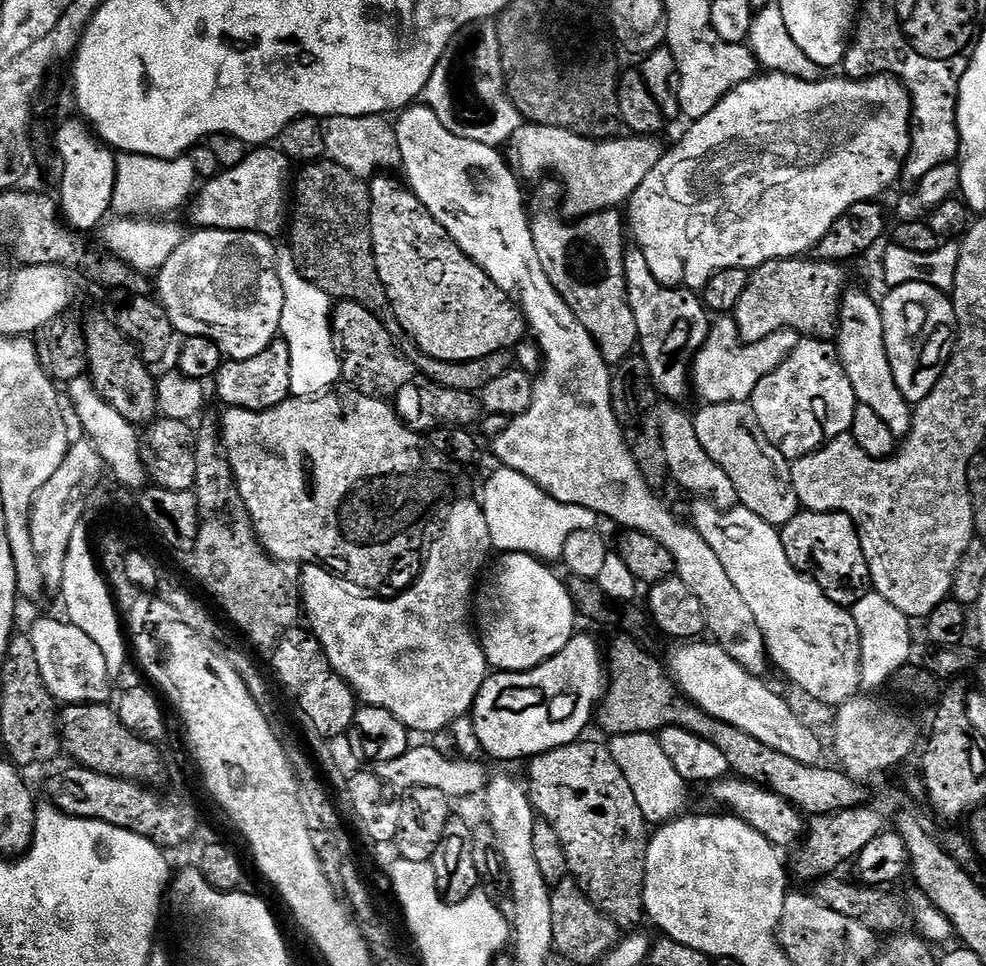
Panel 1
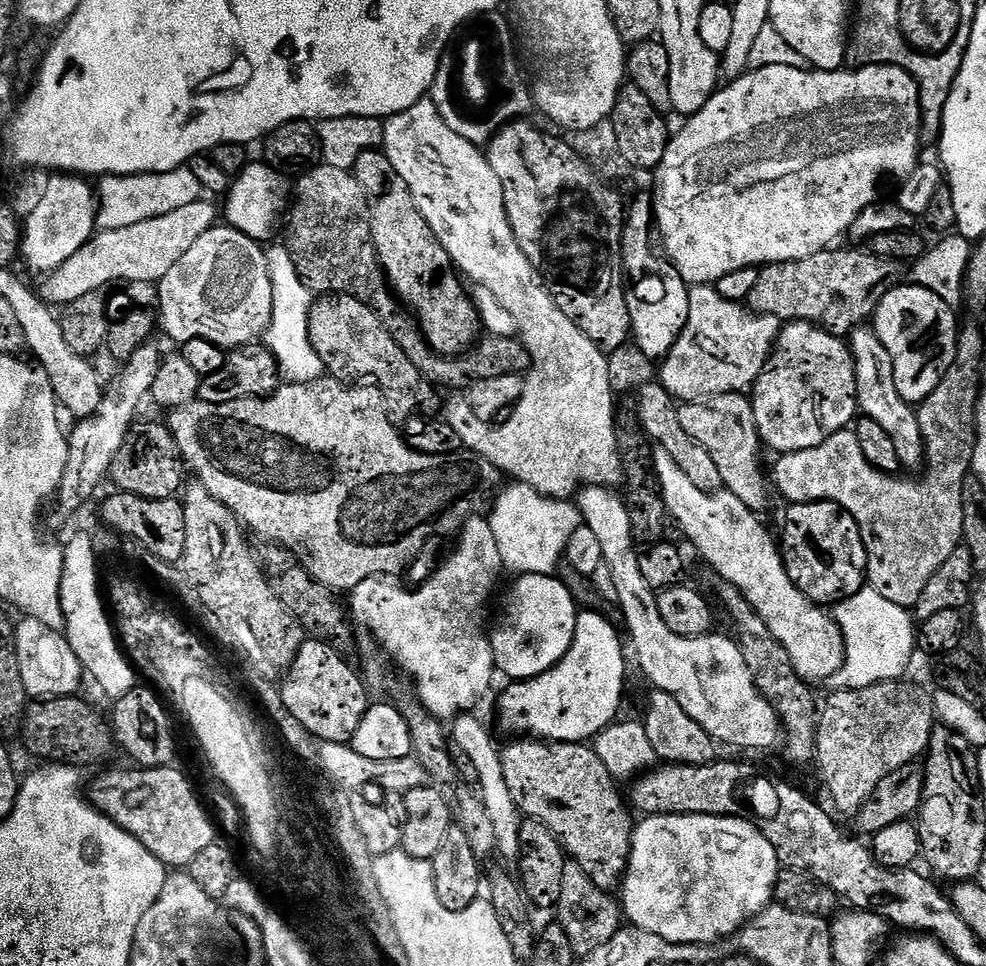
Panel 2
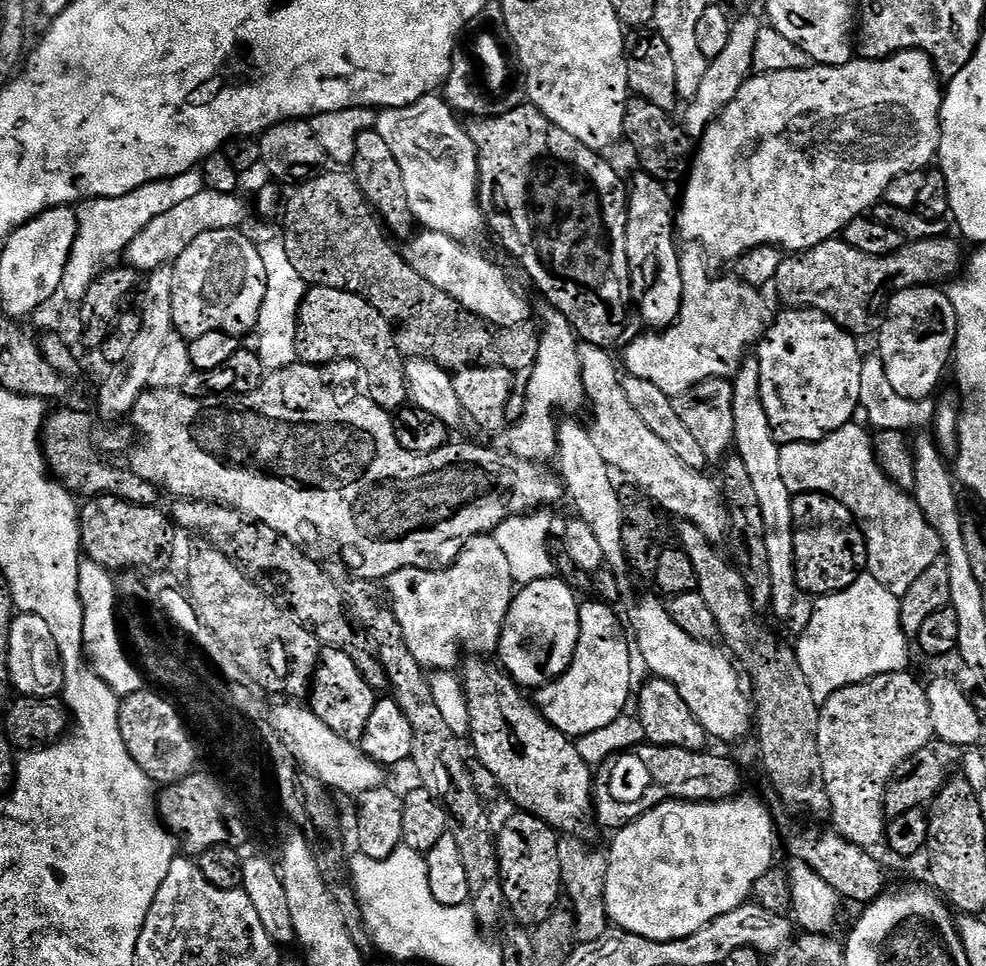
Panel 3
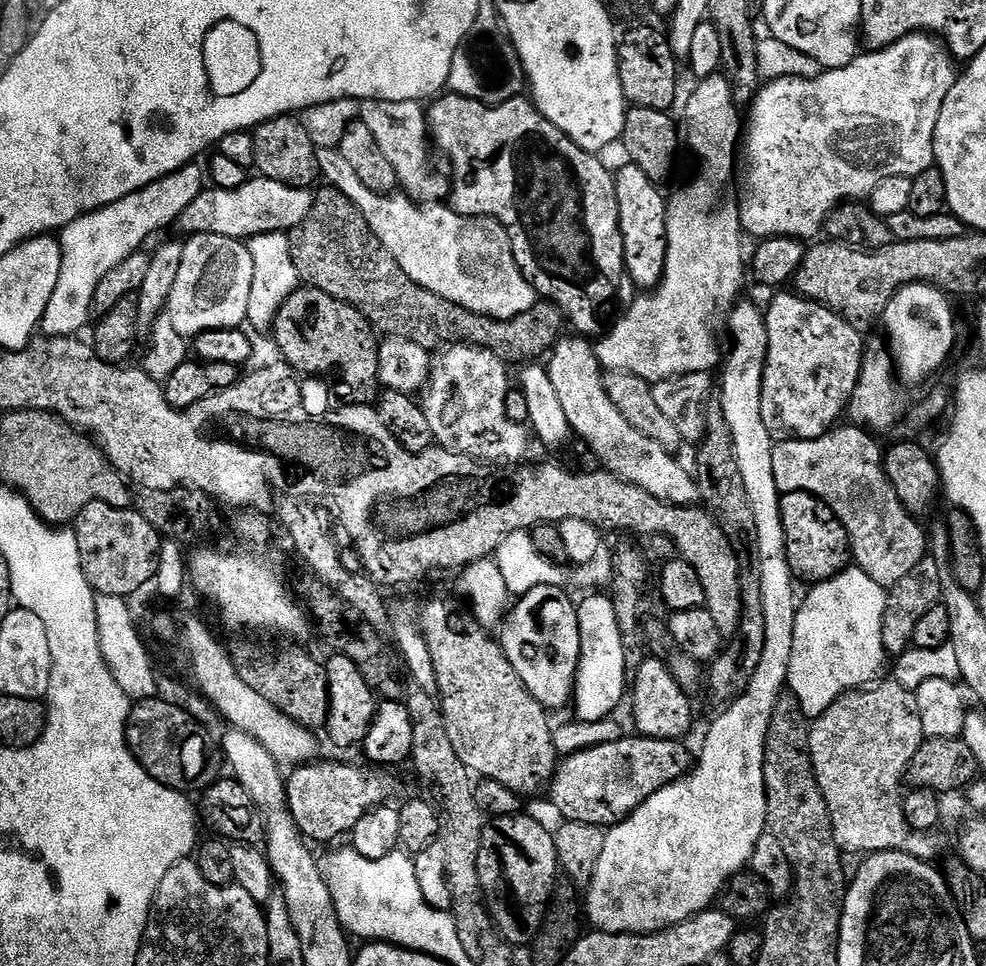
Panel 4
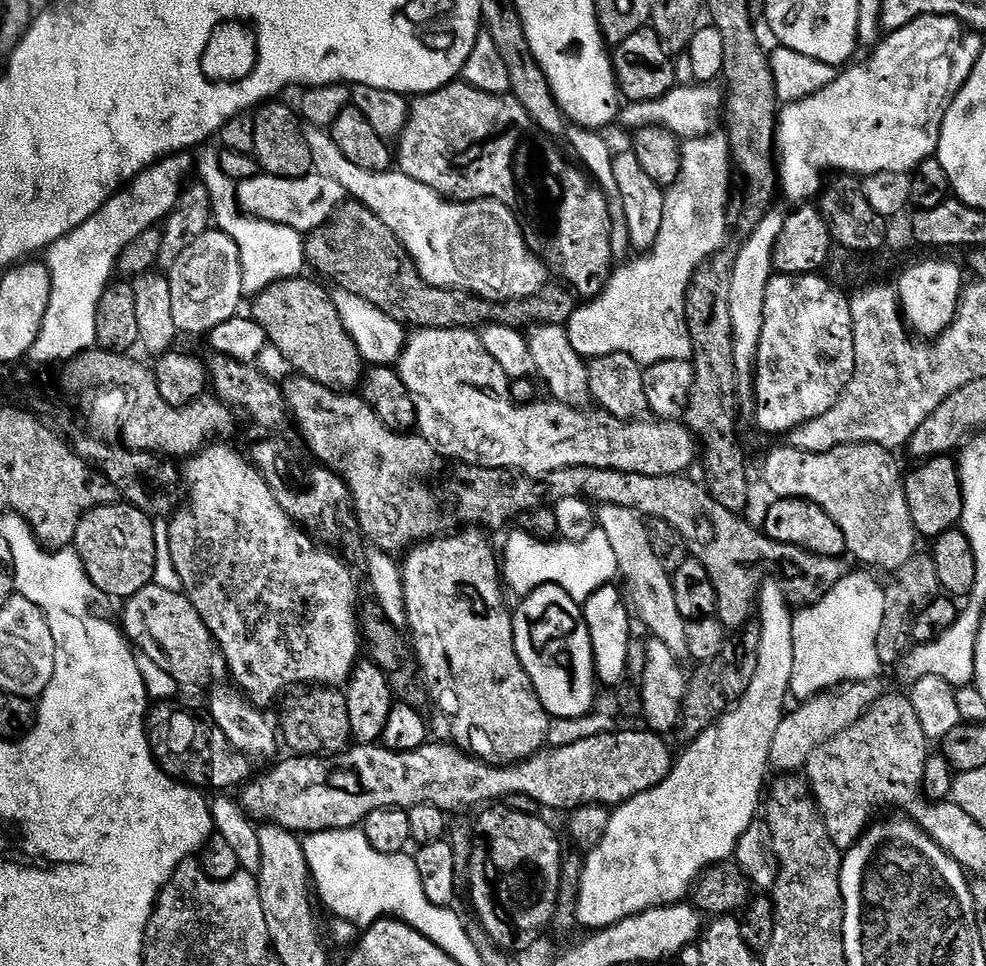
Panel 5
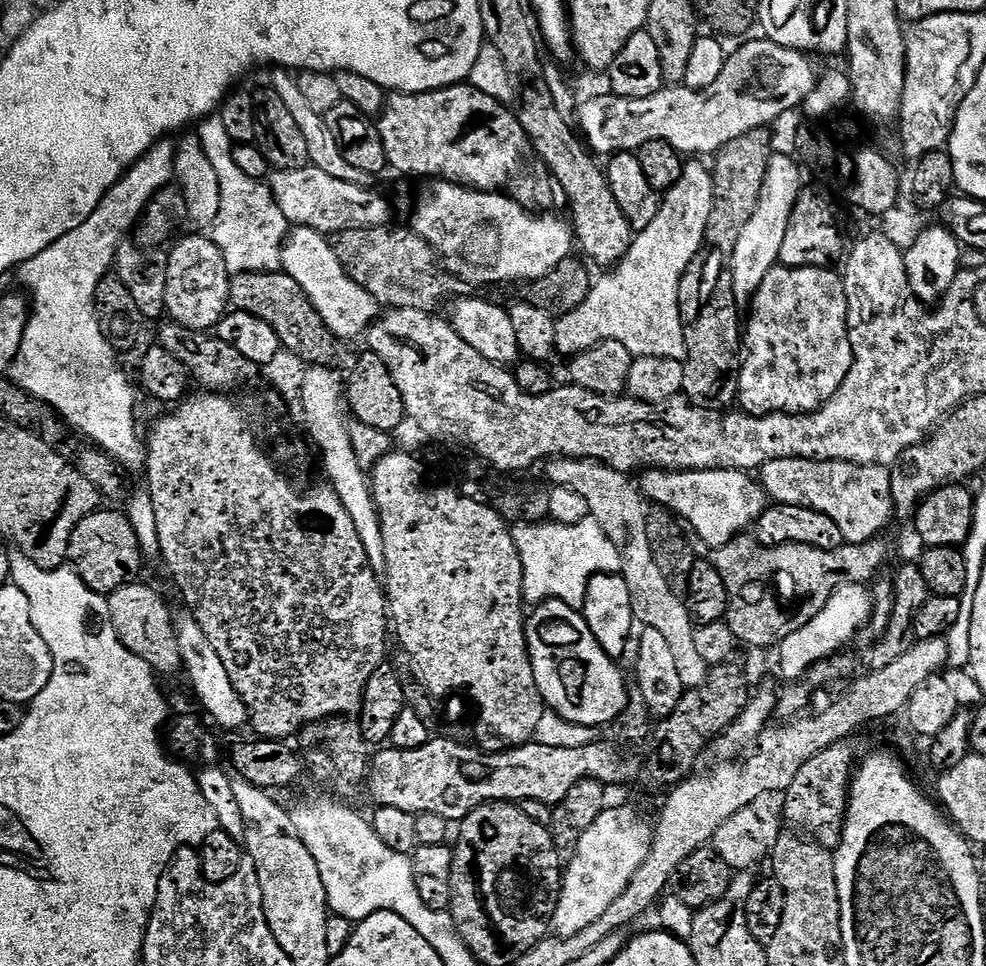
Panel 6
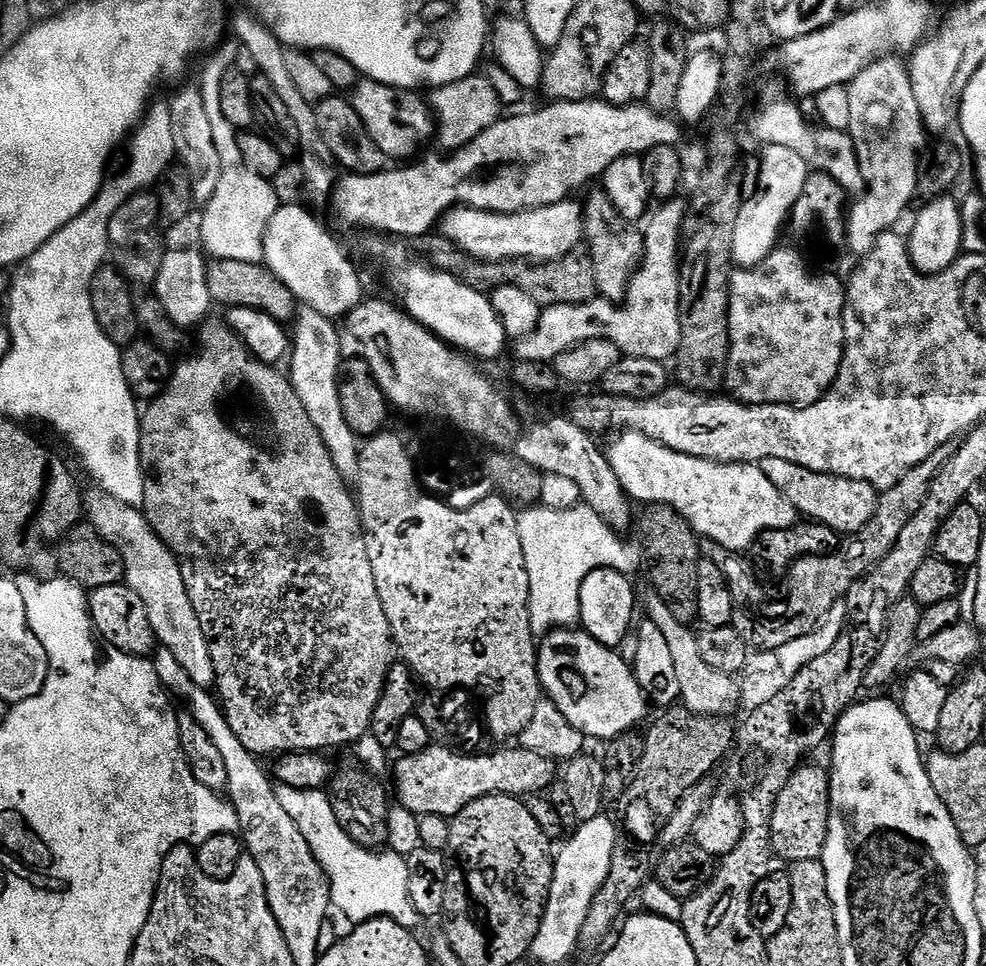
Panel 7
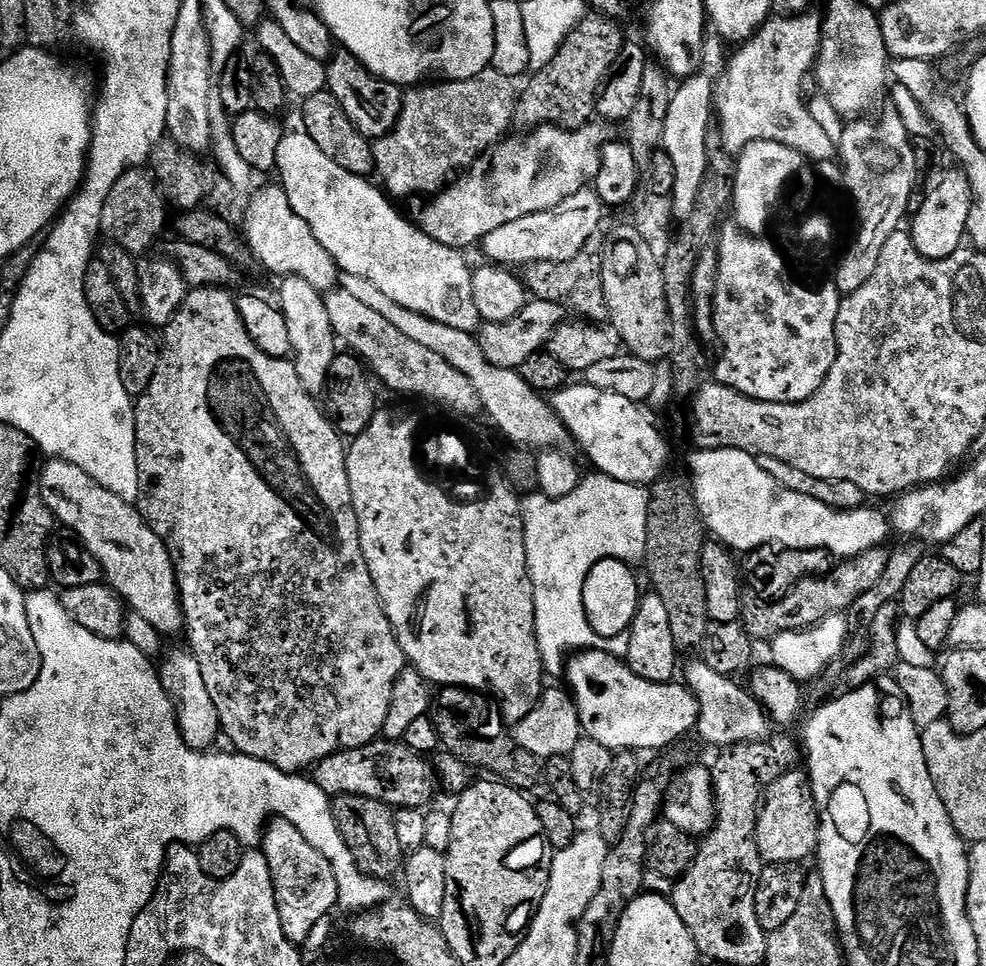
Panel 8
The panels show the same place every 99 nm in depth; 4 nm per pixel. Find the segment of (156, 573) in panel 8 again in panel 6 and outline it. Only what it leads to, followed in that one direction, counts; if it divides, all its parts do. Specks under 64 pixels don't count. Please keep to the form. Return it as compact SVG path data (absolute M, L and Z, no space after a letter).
M187 610L177 611L174 616L178 650L181 651L181 665L188 672L188 678L194 688L194 692L203 706L210 714L211 718L226 730L236 730L249 723L248 708L244 700L234 690L230 676L226 671L226 666L222 663L222 658L218 658L218 650L210 646L210 638L198 626L198 622L192 617L192 613Z

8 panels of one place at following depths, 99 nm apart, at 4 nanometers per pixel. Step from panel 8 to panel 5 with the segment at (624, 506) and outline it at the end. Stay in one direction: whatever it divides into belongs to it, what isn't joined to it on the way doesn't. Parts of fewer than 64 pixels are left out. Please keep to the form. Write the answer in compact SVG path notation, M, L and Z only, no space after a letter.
M598 526L594 528L593 533L585 541L549 542L540 540L538 537L531 536L531 534L521 530L514 530L509 534L508 541L504 544L504 552L502 548L503 583L509 589L512 587L517 592L517 597L520 598L527 596L535 588L553 584L566 590L566 594L570 594L570 598L574 598L574 602L582 606L599 588L609 587L615 581L612 579L617 579L618 573L619 564L615 558L614 549L610 546L610 541L606 539L604 531Z

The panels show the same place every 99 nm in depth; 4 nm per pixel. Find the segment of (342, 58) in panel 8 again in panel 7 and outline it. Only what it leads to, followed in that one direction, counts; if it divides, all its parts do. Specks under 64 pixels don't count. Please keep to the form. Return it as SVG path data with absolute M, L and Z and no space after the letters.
M367 78L357 79L356 87L351 89L350 99L354 110L358 110L358 118L362 118L365 130L368 131L368 137L382 150L384 155L396 162L408 162L413 159L412 156L428 139L437 135L438 129L436 121L432 115L432 109L426 103L419 91L406 88L395 88L389 84L379 84L377 80Z

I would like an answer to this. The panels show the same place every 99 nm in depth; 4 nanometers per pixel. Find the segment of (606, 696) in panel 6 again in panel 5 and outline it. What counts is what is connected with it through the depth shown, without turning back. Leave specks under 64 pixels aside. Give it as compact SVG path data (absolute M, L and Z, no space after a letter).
M553 584L535 588L519 601L520 605L514 608L512 625L514 626L514 646L518 650L518 658L542 702L549 717L561 720L562 718L578 718L586 716L597 707L596 688L598 677L596 674L596 655L592 652L590 630L586 626L584 609L581 605Z

